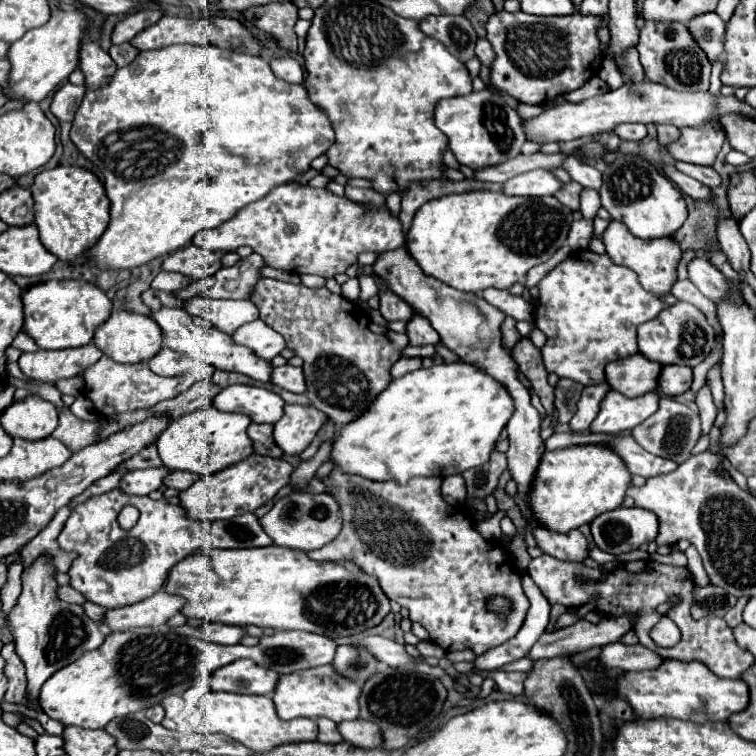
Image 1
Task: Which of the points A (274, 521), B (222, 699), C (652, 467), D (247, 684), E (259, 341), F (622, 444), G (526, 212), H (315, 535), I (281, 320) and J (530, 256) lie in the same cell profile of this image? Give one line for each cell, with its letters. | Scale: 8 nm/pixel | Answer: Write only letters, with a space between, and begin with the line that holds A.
A H
B
C F
D
E
G J
I

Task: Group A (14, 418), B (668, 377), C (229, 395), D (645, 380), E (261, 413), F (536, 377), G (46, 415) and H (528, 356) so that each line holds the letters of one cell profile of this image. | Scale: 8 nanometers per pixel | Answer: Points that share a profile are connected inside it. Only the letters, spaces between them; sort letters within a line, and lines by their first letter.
A G
B
C E
D
F H

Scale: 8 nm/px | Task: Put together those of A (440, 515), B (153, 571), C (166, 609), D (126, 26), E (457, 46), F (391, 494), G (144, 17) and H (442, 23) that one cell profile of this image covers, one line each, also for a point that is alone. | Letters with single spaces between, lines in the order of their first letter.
A F
B
C
D G
E H

